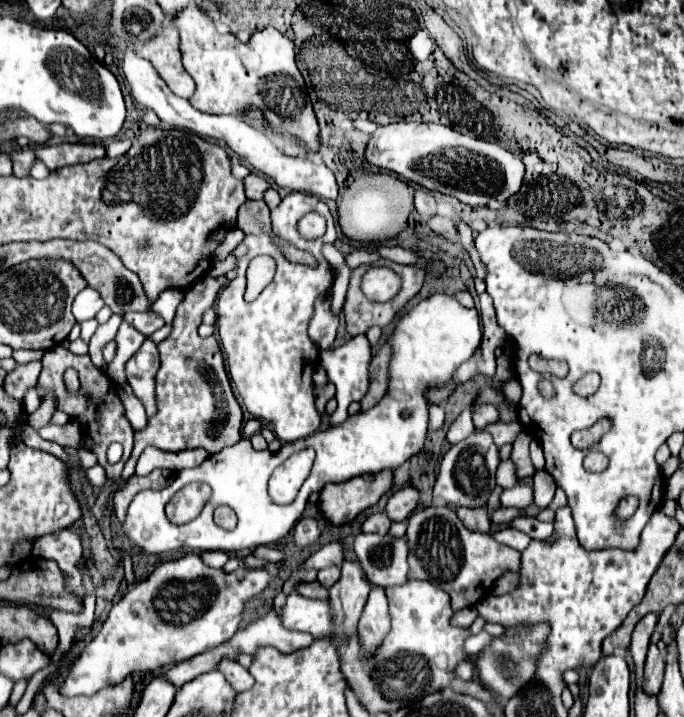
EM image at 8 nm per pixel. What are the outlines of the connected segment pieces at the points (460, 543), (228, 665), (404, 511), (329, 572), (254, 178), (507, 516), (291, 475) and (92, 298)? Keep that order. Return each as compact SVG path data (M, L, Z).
M446 506L414 512L408 518L406 536L410 544L410 580L428 580L436 588L448 590L454 610L478 604L502 574L508 570L518 574L522 568L522 554L518 550L498 544L490 534L468 530L456 512Z
M222 660L222 664L218 664L218 670L226 676L226 680L232 684L236 692L244 692L254 686L252 674L234 660Z
M404 486L402 490L394 492L390 498L388 498L388 504L386 504L386 514L394 520L394 522L402 522L406 520L414 508L418 506L420 502L420 492L418 488L414 486Z
M330 566L330 568L318 572L318 582L320 584L326 584L330 588L338 580L338 576L340 576L340 568L338 566Z
M250 174L244 178L244 184L246 184L246 196L250 200L262 200L264 198L264 192L270 188L270 182L258 174Z
M500 508L494 516L492 516L492 520L496 522L496 524L510 524L514 518L518 518L518 516L524 516L524 512L520 512L518 508Z
M304 454L302 464L290 464L290 466L280 466L268 482L268 493L272 501L276 504L290 504L296 498L300 486L310 474L314 454Z
M86 286L74 300L72 304L72 314L78 322L84 322L84 320L90 320L98 314L98 310L104 306L104 300L100 296L98 290Z

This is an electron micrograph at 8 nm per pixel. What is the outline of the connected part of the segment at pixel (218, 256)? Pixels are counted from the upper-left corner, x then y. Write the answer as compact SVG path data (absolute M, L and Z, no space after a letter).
M232 228L232 230L228 230L226 232L226 238L222 240L222 244L214 250L214 254L212 254L212 260L224 260L242 240L244 240L244 232L240 230L240 228Z

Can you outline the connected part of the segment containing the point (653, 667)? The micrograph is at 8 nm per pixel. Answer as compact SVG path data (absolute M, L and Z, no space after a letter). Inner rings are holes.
M650 644L648 648L648 656L646 656L646 666L644 666L644 684L642 690L650 696L658 696L660 688L662 688L662 680L664 680L664 656L658 650L656 644Z

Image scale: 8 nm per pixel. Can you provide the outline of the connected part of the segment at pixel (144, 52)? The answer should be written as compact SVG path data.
M166 28L162 34L156 34L150 40L142 42L138 54L154 64L162 80L176 96L192 96L194 80L182 66L178 50L178 32L174 28Z

